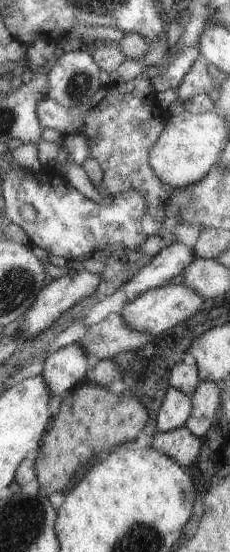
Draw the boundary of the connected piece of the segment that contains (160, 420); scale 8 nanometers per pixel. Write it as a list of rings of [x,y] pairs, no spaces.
[[[168,386],[155,416],[155,430],[161,433],[180,428],[191,411],[191,398]]]

